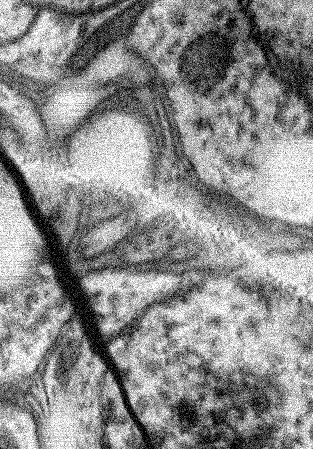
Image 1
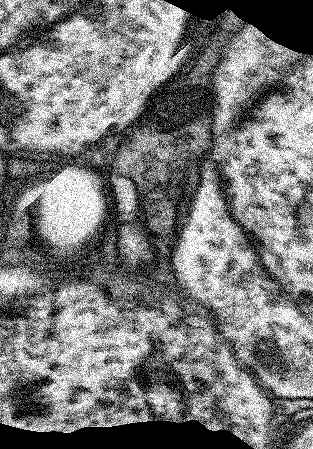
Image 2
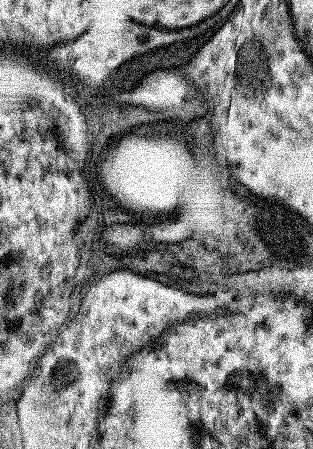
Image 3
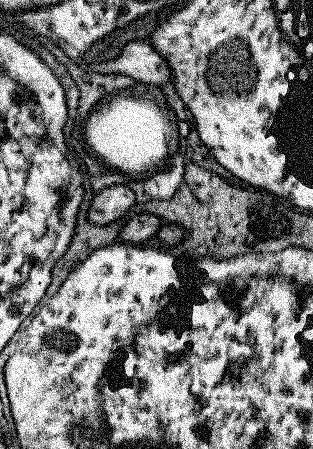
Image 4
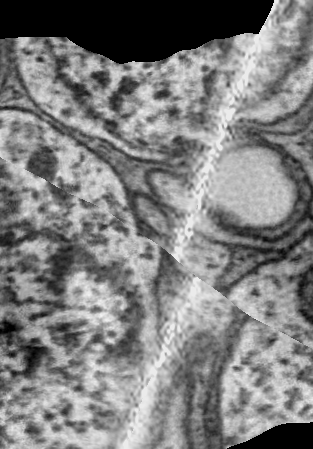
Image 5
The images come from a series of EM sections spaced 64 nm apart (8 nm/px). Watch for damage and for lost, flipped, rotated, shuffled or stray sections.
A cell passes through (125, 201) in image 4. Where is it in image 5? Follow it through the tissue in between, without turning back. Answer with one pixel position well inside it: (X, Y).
(171, 192)

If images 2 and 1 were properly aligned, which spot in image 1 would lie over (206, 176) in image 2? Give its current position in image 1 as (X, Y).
(183, 279)

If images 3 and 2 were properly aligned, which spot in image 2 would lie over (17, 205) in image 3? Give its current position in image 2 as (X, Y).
(87, 369)

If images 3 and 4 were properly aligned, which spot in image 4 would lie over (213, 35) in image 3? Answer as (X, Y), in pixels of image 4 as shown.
(184, 6)

